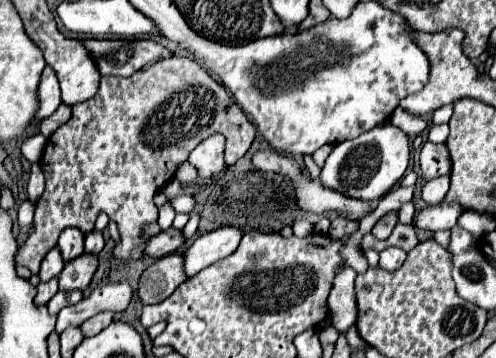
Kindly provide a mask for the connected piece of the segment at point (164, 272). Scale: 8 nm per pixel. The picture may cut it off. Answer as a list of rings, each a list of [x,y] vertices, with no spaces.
[[[183,250],[151,264],[139,278],[137,294],[143,304],[159,304],[169,298],[187,276],[183,274]]]

